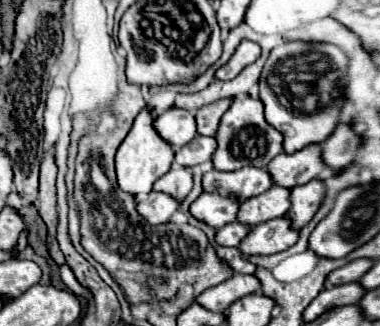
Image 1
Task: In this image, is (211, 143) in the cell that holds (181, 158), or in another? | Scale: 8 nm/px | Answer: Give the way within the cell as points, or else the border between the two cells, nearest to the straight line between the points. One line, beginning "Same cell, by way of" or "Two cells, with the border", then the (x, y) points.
Same cell, by way of (207, 148)

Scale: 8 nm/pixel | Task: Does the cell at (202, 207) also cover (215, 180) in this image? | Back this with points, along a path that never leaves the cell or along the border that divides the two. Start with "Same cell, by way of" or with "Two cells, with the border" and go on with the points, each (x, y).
Two cells, with the border (203, 191), (219, 192), (219, 194), (224, 194), (225, 196), (235, 195), (239, 197), (240, 202)

